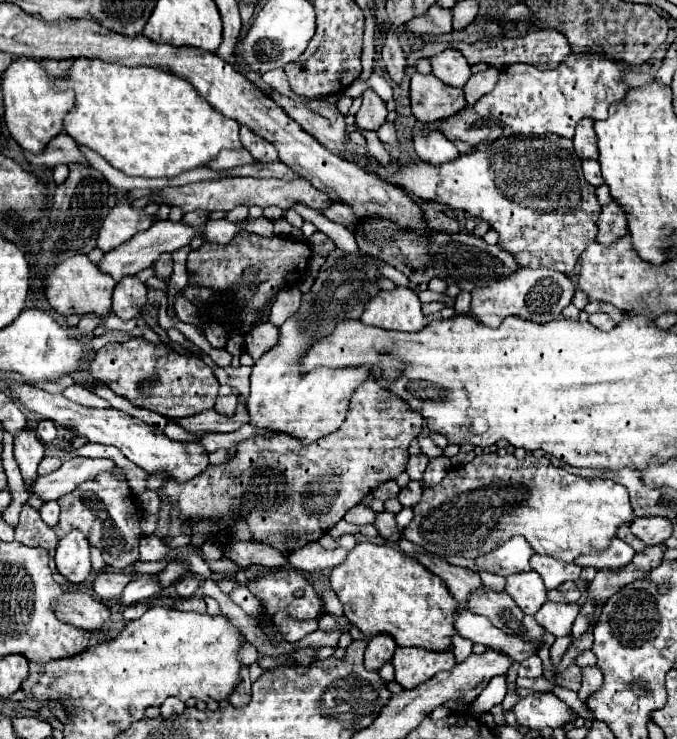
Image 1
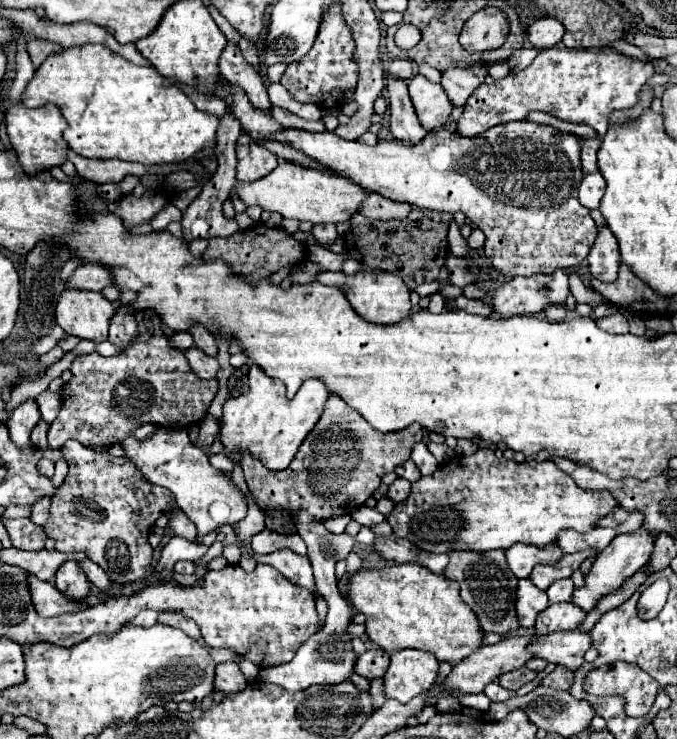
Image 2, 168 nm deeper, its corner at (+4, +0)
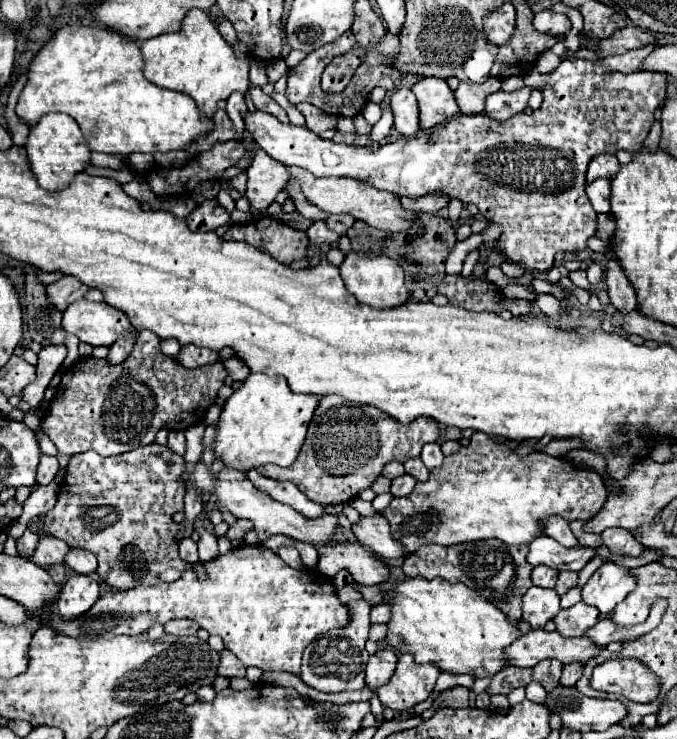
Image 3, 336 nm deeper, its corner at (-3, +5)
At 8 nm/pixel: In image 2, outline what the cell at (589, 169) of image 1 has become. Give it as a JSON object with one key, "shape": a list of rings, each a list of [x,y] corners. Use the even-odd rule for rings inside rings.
{"shape":[[[599,173],[585,175],[581,181],[581,187],[579,187],[579,203],[583,207],[587,207],[589,211],[597,209],[601,197],[603,197],[603,191],[605,191],[605,181]]]}

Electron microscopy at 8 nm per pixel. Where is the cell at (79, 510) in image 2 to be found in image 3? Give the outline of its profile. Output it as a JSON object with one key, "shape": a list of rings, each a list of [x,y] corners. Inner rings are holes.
{"shape":[[[148,444],[118,456],[100,456],[94,450],[70,456],[66,466],[66,478],[60,486],[56,506],[42,518],[44,532],[68,542],[72,548],[82,548],[98,558],[98,576],[116,590],[128,590],[136,586],[148,586],[158,582],[178,580],[188,568],[178,556],[176,534],[180,524],[172,520],[174,512],[184,508],[184,484],[180,482],[184,470],[184,458],[160,444]]]}

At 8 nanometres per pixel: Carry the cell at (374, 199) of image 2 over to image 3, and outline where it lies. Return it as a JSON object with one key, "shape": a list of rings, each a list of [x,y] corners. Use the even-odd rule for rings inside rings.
{"shape":[[[428,194],[428,196],[420,196],[420,198],[400,198],[400,204],[404,206],[404,210],[408,212],[438,212],[440,208],[444,208],[450,202],[448,196],[444,194]]]}

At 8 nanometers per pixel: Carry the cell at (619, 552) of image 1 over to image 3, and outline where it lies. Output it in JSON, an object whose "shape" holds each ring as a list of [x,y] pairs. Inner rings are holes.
{"shape":[[[560,516],[548,518],[544,534],[552,536],[554,540],[558,540],[562,546],[576,546],[576,544],[578,544],[578,538],[572,534],[570,524],[568,524],[564,518],[560,518]]]}

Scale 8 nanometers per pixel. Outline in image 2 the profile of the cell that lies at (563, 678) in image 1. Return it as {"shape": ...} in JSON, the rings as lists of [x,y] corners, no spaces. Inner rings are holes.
{"shape":[[[555,667],[543,681],[549,687],[561,689],[561,691],[569,691],[571,683],[573,683],[573,673],[567,667]]]}

